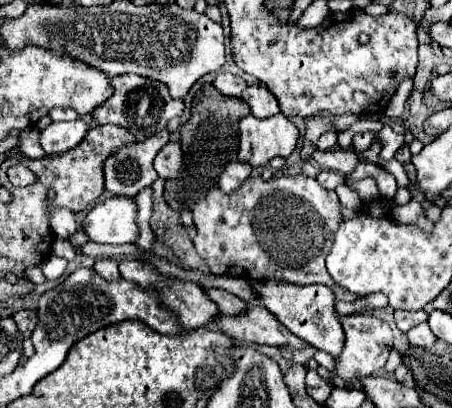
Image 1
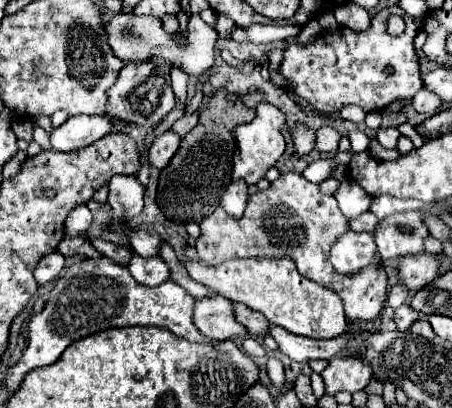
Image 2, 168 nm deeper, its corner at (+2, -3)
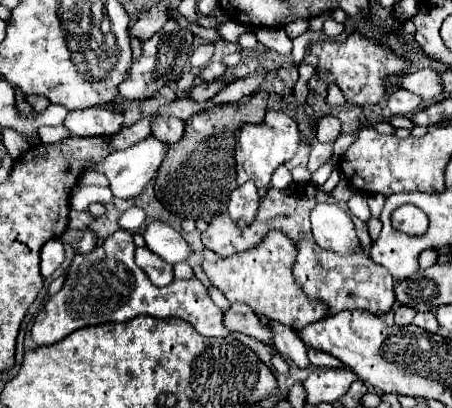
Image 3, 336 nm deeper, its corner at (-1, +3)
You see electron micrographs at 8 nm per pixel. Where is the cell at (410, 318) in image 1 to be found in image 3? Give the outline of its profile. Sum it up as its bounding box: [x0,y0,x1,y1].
[394,305,416,325]

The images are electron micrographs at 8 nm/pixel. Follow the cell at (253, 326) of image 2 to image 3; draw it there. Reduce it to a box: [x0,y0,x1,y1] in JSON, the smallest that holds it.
[270,321,310,367]

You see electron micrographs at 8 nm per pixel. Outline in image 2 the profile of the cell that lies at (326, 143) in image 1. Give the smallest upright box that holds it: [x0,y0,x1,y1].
[317,127,341,153]

